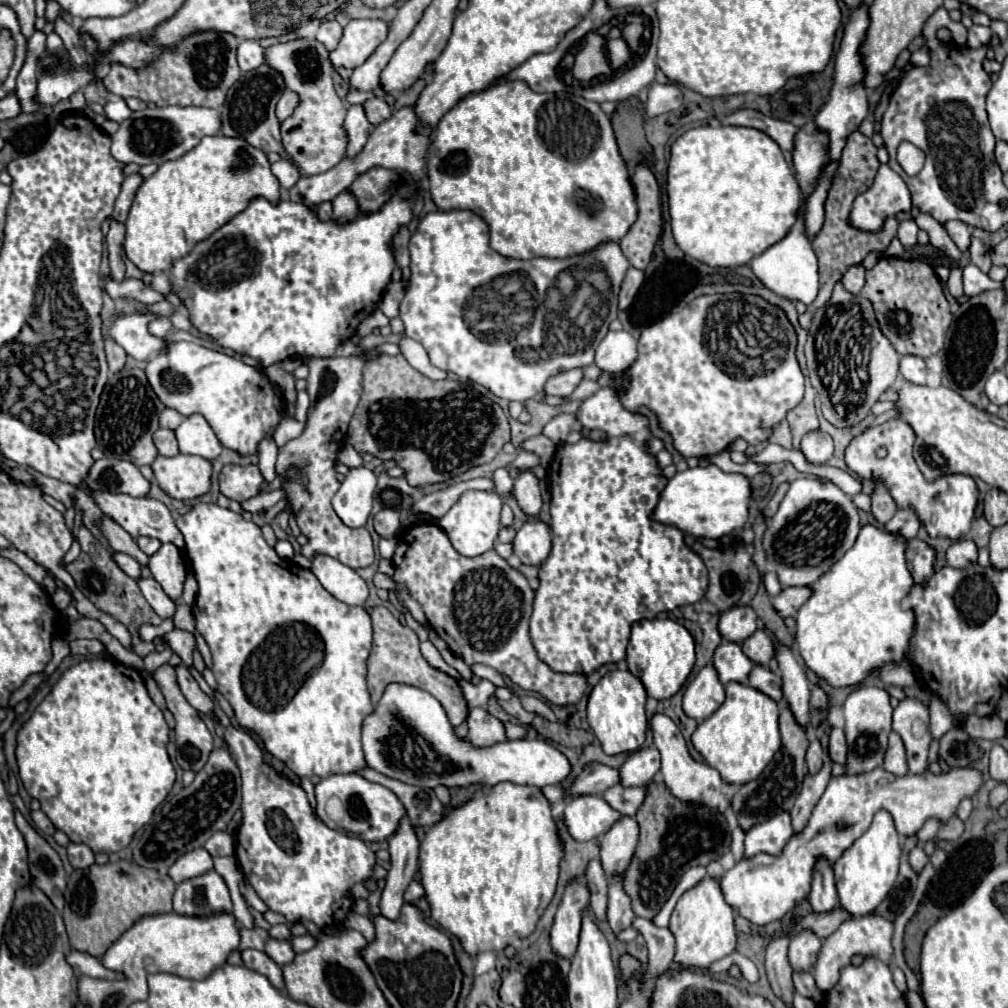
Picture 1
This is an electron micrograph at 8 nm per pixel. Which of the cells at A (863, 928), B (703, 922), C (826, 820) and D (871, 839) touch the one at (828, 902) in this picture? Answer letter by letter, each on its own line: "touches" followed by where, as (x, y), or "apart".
A: apart
B: apart
C: touches (812, 870)
D: touches (835, 884)

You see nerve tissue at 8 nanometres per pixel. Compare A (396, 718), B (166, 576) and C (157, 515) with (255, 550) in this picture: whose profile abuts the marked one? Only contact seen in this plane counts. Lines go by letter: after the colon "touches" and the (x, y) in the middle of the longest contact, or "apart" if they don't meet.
A: touches (361, 735)
B: touches (186, 559)
C: touches (180, 532)

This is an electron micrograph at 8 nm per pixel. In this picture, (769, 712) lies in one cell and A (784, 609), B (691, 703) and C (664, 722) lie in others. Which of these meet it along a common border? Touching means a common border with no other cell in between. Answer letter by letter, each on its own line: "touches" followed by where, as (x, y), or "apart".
A: apart
B: touches (718, 706)
C: touches (716, 771)

